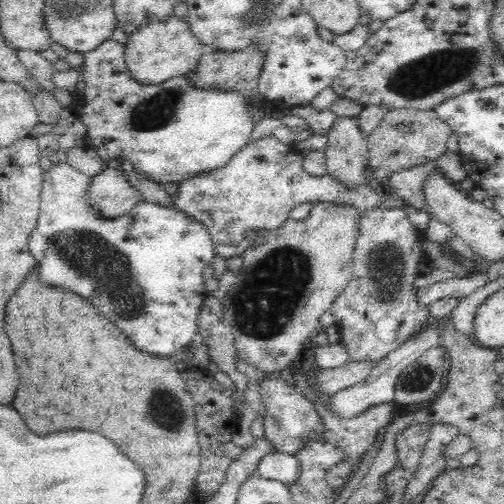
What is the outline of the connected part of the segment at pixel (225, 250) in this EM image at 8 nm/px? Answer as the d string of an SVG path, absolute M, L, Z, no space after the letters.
M270 135L246 144L222 168L212 170L208 174L198 174L198 176L188 178L188 180L182 180L178 184L178 194L172 196L172 199L174 199L178 211L200 221L207 228L213 242L214 254L227 259L241 256L248 248L249 242L245 239L248 231L276 230L276 228L284 226L284 222L289 220L290 211L300 204L316 201L330 202L336 205L354 207L354 209L364 212L368 209L379 208L381 201L387 197L390 197L390 194L385 189L378 189L371 183L356 186L354 190L348 190L329 174L324 174L320 178L308 174L303 168L303 154L298 152L293 144L283 144Z

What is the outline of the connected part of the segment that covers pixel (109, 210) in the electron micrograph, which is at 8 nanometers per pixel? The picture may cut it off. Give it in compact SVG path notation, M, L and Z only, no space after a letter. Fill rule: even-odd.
M107 166L91 177L85 200L104 219L125 216L141 202L123 171Z

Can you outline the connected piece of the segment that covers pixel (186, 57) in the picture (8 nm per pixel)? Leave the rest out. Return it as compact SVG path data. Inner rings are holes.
M170 14L166 20L150 18L138 30L127 36L124 58L130 77L142 85L160 85L175 77L188 76L194 72L206 48L192 34L185 18Z

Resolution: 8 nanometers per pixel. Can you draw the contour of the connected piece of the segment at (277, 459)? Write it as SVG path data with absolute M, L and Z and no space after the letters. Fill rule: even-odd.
M268 452L268 456L262 456L256 468L256 475L270 480L277 480L284 484L294 484L300 474L300 463L292 454L284 452Z

